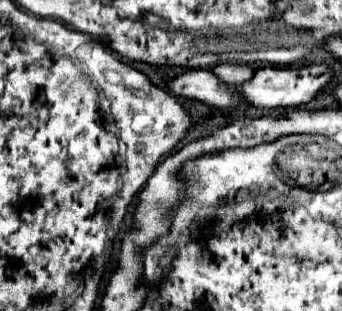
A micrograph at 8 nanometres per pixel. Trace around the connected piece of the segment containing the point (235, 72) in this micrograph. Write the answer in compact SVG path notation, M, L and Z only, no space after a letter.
M218 64L212 72L218 74L222 80L226 80L226 84L230 86L244 84L254 76L254 70L244 64Z

